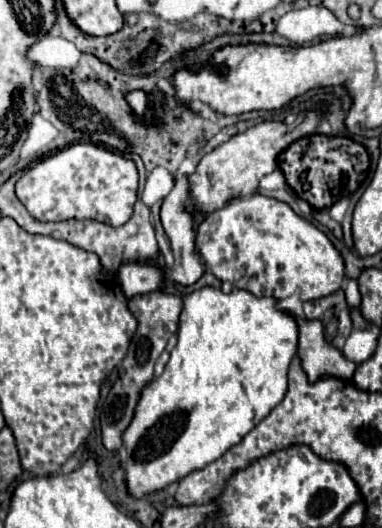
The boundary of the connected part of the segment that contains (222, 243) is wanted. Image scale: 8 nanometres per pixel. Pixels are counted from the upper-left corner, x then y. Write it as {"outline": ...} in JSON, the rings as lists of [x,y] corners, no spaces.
{"outline":[[[253,194],[247,198],[231,198],[223,208],[211,212],[199,226],[195,238],[195,252],[201,256],[205,270],[221,282],[231,282],[239,290],[247,290],[255,296],[269,296],[283,300],[297,292],[301,302],[323,298],[341,288],[345,272],[343,258],[331,244],[331,240],[305,218],[297,216],[289,204],[275,198]]]}

